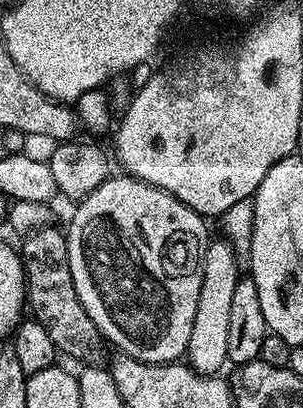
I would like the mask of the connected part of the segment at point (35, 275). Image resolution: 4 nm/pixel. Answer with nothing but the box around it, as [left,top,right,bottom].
[21,225,105,364]

